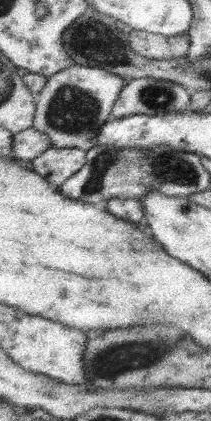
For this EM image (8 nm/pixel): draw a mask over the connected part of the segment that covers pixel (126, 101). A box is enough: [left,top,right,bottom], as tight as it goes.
[113,78,192,118]

